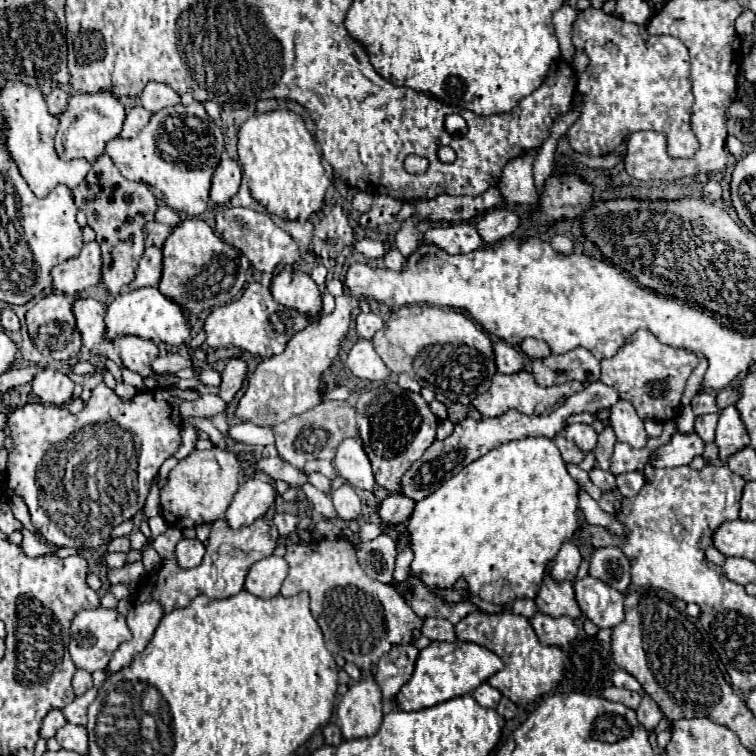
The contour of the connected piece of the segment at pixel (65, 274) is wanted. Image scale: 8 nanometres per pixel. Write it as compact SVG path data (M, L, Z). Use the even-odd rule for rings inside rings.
M96 240L84 244L76 260L66 260L52 270L54 288L64 294L78 294L102 280L102 254Z

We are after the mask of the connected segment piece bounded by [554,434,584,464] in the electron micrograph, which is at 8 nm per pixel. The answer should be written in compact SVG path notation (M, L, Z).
M558 434L558 436L554 438L554 444L558 446L560 456L562 456L562 460L564 460L564 462L578 464L578 462L584 458L584 452L580 452L580 450L578 450L570 440L566 440L562 434Z

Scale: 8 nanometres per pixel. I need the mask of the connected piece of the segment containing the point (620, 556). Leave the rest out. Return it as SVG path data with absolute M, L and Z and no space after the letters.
M598 548L590 558L590 574L604 584L626 592L630 586L630 564L620 548Z

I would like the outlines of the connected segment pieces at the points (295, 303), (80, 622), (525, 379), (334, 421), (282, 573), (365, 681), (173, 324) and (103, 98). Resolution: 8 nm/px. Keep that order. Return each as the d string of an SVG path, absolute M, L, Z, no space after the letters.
M282 268L270 280L270 292L280 304L296 308L298 312L304 312L308 316L318 316L322 298L310 274L296 268Z
M96 608L96 610L82 610L76 614L72 622L72 634L70 634L70 656L76 664L76 668L82 668L86 672L104 670L114 654L114 650L132 638L126 618L120 616L116 610L108 608Z
M520 370L516 374L496 374L492 378L492 386L488 388L488 392L480 394L478 398L472 400L472 406L482 414L482 416L490 416L490 418L496 418L496 416L502 416L504 412L516 408L520 410L522 414L546 414L550 412L558 402L564 402L568 396L580 392L584 388L584 384L580 382L566 382L566 384L560 384L560 386L550 386L550 388L542 388L534 382L534 376L526 370Z
M324 400L316 408L300 416L292 416L282 424L276 424L272 430L276 436L276 448L280 458L296 468L302 468L302 464L310 458L334 460L338 444L346 438L356 436L356 410L346 400Z
M266 556L252 564L246 576L244 590L258 598L272 598L280 592L280 586L288 574L288 564L280 556Z
M362 678L342 696L336 708L342 740L374 736L382 724L382 694L374 678Z
M138 288L118 294L106 310L106 340L114 342L122 336L140 336L152 342L168 342L168 344L184 344L190 336L190 326L184 316L184 310L178 304L172 304L166 296L160 294L158 288Z
M96 92L96 94L74 94L68 102L68 110L60 118L60 128L54 138L56 154L62 160L82 158L94 162L104 154L104 146L114 140L124 124L126 112L120 100L112 96L112 92Z

